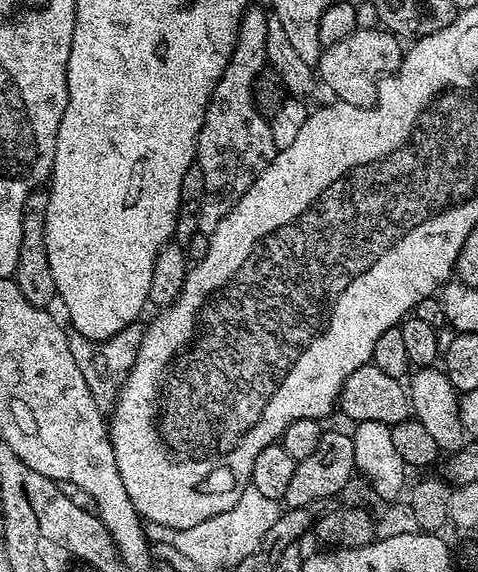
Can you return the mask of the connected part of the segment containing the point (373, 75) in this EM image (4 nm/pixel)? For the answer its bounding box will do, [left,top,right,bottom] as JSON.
[316,28,404,108]

